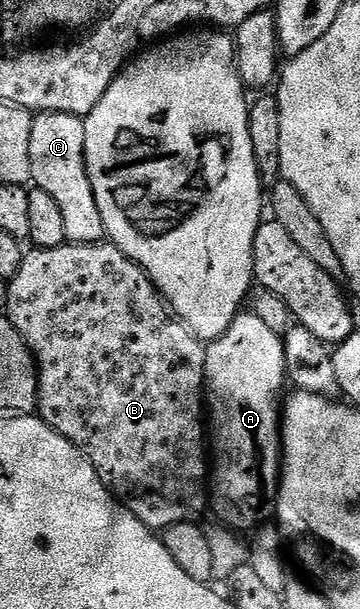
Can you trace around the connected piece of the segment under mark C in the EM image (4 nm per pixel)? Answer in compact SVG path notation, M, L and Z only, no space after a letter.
M62 112L34 115L31 126L31 181L59 205L68 243L99 244L106 239L103 218L99 215L99 205L95 203L95 190L91 190L91 178L85 165L85 121L82 117Z

